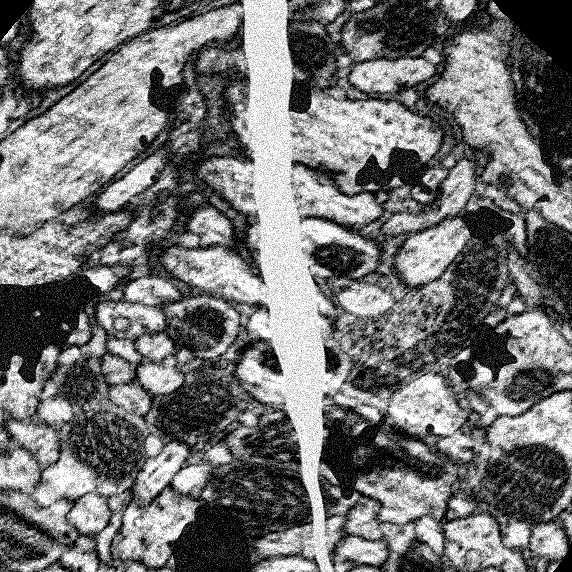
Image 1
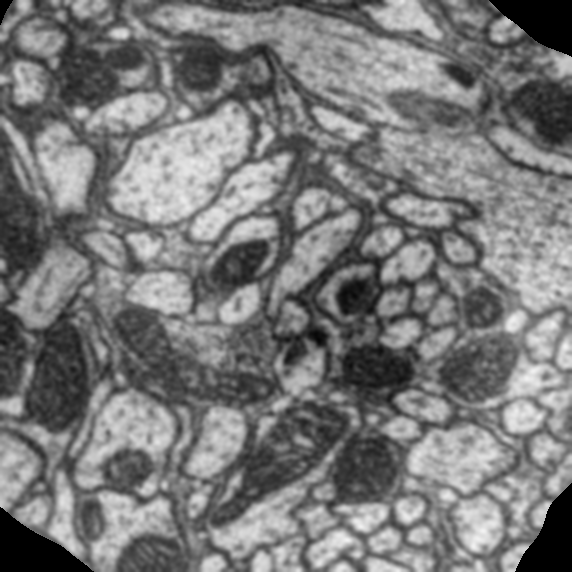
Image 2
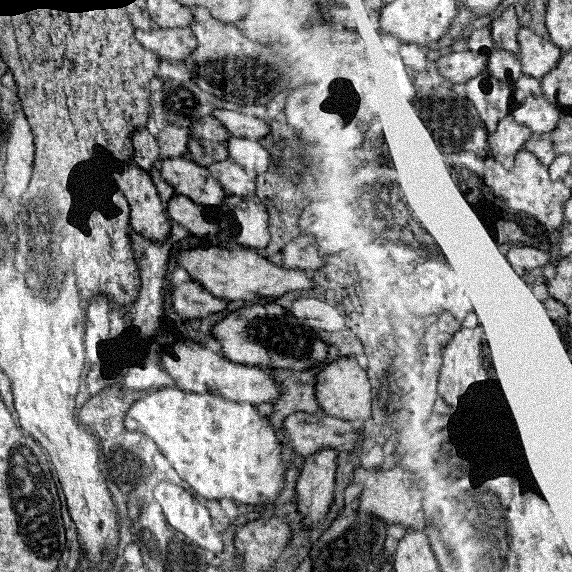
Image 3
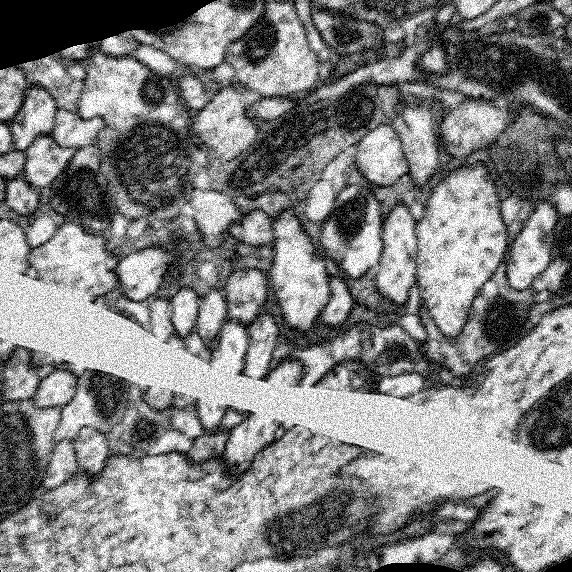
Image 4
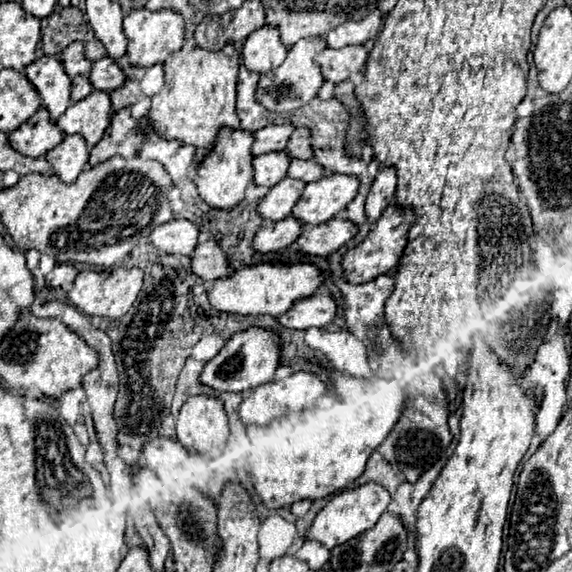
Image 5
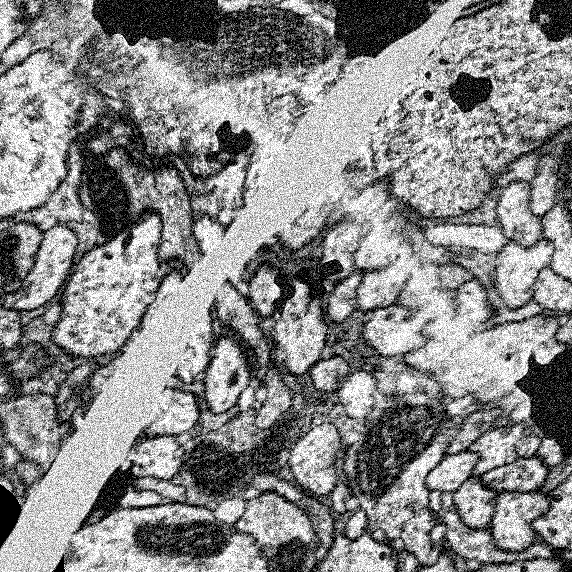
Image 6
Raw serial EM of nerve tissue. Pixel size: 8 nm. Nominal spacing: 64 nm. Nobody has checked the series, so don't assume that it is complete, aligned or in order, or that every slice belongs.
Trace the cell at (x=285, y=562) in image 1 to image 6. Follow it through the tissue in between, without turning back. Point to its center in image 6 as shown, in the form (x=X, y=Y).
(x=527, y=446)

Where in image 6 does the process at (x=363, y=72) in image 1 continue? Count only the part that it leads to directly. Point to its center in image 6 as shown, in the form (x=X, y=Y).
(x=53, y=262)

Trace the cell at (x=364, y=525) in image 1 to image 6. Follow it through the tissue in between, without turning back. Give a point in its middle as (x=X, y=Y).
(x=455, y=468)

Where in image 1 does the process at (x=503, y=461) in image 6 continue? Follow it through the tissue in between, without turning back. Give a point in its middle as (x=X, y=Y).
(x=304, y=540)

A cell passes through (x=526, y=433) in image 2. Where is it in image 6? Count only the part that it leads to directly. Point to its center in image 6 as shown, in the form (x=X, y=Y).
(x=553, y=292)

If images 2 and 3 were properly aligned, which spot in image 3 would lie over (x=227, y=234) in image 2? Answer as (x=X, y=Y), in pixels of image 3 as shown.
(x=241, y=358)

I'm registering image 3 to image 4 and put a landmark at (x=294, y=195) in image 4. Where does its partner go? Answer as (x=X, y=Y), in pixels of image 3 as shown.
(x=340, y=300)

